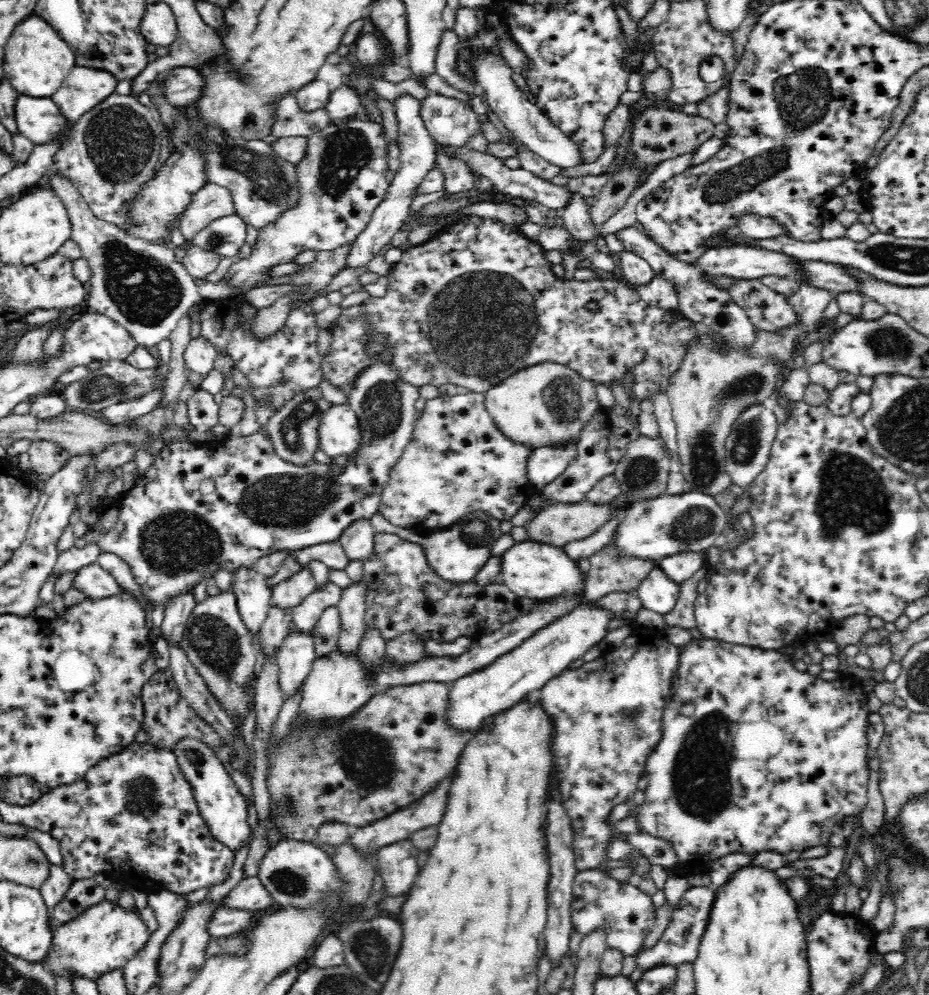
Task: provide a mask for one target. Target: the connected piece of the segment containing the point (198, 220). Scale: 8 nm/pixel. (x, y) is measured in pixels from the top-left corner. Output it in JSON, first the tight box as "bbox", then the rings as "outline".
{"bbox":[178,182,235,245],"outline":[[[205,182],[192,196],[178,218],[178,228],[186,238],[186,245],[213,220],[235,213],[232,193],[216,183]]]}

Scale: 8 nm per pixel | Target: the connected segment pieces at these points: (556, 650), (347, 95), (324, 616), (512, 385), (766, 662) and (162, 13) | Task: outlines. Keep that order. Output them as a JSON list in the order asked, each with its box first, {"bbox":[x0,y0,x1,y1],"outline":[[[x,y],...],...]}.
[{"bbox":[444,602,612,736],"outline":[[[590,602],[537,630],[520,646],[499,656],[492,664],[450,682],[444,724],[461,736],[475,733],[484,720],[490,719],[500,710],[514,706],[522,698],[536,694],[549,680],[564,672],[574,660],[582,658],[592,646],[605,638],[611,620],[612,613],[597,610],[595,604]]]},{"bbox":[325,85,363,125],"outline":[[[342,85],[331,92],[325,109],[334,125],[344,123],[346,119],[350,119],[353,115],[358,115],[363,111],[360,96],[354,88],[347,85]]]},{"bbox":[312,606,341,658],"outline":[[[330,606],[321,614],[312,632],[316,658],[328,656],[338,649],[341,615],[337,607]]]},{"bbox":[484,363,602,451],"outline":[[[556,363],[534,365],[505,378],[498,386],[493,386],[484,393],[484,406],[496,423],[496,428],[500,429],[508,440],[524,445],[524,448],[530,451],[548,447],[567,449],[568,445],[578,446],[583,430],[602,412],[595,384],[584,380],[578,373],[570,370],[569,365]]]},{"bbox":[638,639,871,875],"outline":[[[693,639],[681,646],[678,676],[674,682],[674,692],[663,714],[663,741],[651,752],[647,760],[648,779],[644,790],[645,801],[638,806],[640,832],[647,832],[658,838],[669,840],[678,855],[680,870],[684,875],[707,873],[709,863],[726,854],[740,852],[755,855],[764,850],[775,850],[788,854],[792,850],[808,850],[814,846],[826,846],[830,842],[832,828],[844,816],[860,814],[867,802],[868,780],[868,738],[866,728],[871,714],[864,700],[865,693],[860,689],[846,688],[839,678],[826,681],[808,671],[798,671],[786,654],[777,650],[764,650],[758,647],[733,645],[718,639]]]},{"bbox":[139,1,176,47],"outline":[[[162,1],[147,6],[139,30],[148,44],[155,44],[157,47],[170,47],[176,41],[174,14]]]}]

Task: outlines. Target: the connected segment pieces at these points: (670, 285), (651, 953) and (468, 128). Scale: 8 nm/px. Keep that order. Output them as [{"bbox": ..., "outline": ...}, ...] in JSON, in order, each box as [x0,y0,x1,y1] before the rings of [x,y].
[{"bbox":[614,274,677,310],"outline":[[[654,274],[648,284],[631,284],[624,277],[615,277],[614,281],[618,281],[624,287],[636,291],[647,303],[651,303],[652,306],[664,307],[667,310],[672,310],[675,306],[677,286],[675,286],[673,280],[655,276]]]},{"bbox":[636,886,716,972],"outline":[[[692,886],[682,894],[678,904],[671,910],[671,919],[667,928],[662,934],[660,941],[652,948],[644,950],[638,954],[636,960],[636,970],[650,972],[656,966],[674,966],[676,964],[686,964],[696,960],[702,935],[709,920],[709,911],[712,908],[712,902],[716,896],[716,890],[706,886]]]},{"bbox":[420,93,487,147],"outline":[[[438,93],[428,95],[425,99],[421,100],[420,112],[422,116],[422,121],[426,129],[430,132],[432,138],[434,138],[436,143],[443,143],[446,146],[451,147],[466,147],[468,145],[468,140],[472,136],[476,136],[482,133],[482,124],[487,120],[487,113],[485,117],[478,115],[474,112],[474,109],[466,108],[462,100],[458,98],[450,98],[448,96],[440,95]]]}]

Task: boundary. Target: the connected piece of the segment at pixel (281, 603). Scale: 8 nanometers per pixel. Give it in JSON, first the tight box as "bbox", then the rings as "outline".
{"bbox":[272,567,316,610],"outline":[[[308,567],[303,568],[288,580],[283,580],[272,588],[273,605],[281,610],[294,610],[316,589],[312,571]]]}

